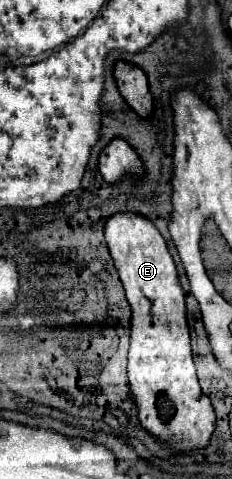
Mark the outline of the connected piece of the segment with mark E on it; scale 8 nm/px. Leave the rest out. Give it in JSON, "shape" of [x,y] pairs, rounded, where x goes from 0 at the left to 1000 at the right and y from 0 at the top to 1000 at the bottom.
{"shape":[[[591,443],[470,451],[444,489],[565,639],[556,802],[565,831],[599,852],[608,889],[763,944],[875,935],[927,898],[927,864],[849,797],[797,660],[797,614],[720,505],[668,468]]]}

